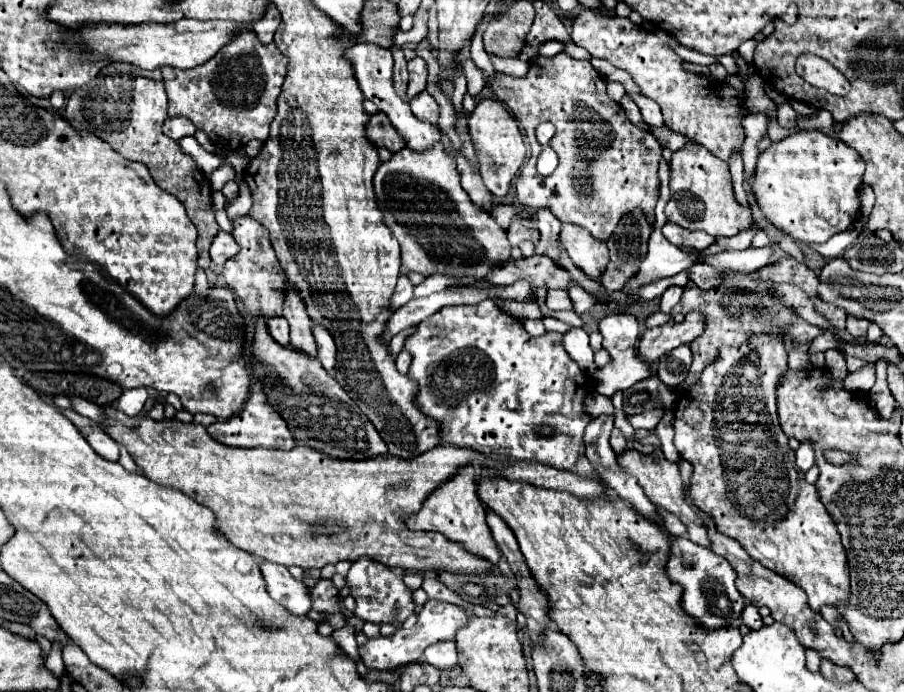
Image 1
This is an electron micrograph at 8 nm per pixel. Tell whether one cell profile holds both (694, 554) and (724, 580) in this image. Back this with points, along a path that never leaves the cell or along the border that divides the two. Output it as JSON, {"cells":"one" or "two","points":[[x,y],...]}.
{"cells":"one","points":[[720,571],[727,573]]}

